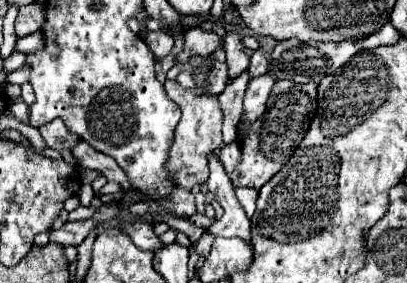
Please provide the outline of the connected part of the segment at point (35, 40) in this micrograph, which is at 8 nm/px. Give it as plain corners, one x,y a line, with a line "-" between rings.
20,37
16,41
16,51
20,51
20,53
30,53
30,51
36,51
36,49
42,49
40,37

